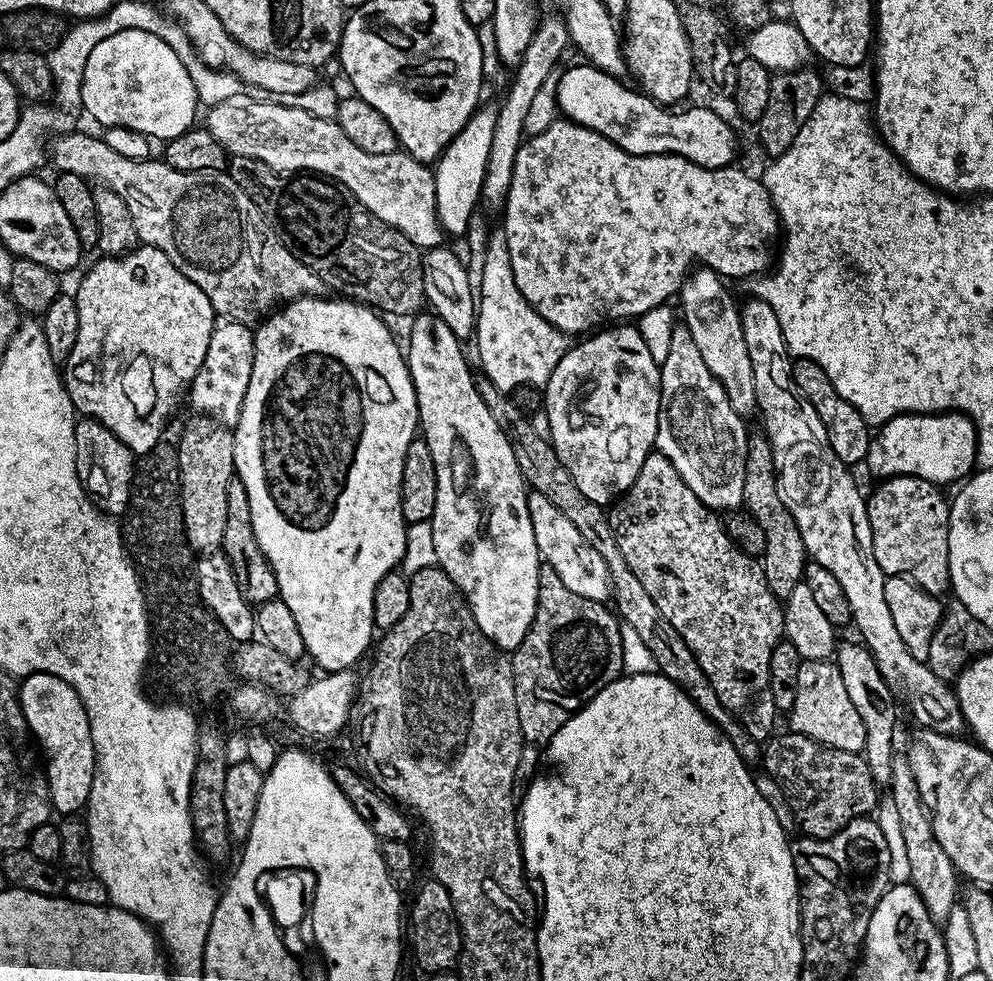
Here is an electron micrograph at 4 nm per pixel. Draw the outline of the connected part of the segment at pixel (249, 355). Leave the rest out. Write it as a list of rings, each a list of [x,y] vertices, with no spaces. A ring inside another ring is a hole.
[[[221,319],[210,334],[210,346],[206,346],[206,358],[190,385],[192,404],[197,413],[220,421],[225,426],[234,426],[242,414],[242,402],[246,398],[246,386],[250,386],[250,370],[254,366],[254,332],[249,325],[240,324],[237,320]]]

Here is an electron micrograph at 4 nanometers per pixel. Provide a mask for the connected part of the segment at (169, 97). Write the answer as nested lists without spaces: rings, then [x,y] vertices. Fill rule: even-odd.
[[[122,29],[120,33],[106,37],[104,50],[104,128],[129,128],[141,132],[153,141],[167,142],[178,138],[197,123],[196,87],[178,54],[167,40],[158,38],[146,30]]]

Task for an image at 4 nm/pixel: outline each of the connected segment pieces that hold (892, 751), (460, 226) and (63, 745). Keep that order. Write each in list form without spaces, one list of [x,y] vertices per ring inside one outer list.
[[[837,643],[834,663],[842,674],[842,683],[850,694],[850,702],[854,702],[854,710],[858,710],[858,718],[862,718],[862,726],[866,726],[866,742],[862,753],[864,761],[870,766],[870,774],[876,785],[888,786],[892,783],[892,757],[898,752],[892,741],[896,736],[896,700],[892,697],[894,688],[880,672],[871,652],[863,643],[855,643]]]
[[[477,107],[476,113],[466,122],[464,129],[445,146],[434,164],[436,213],[440,219],[441,229],[449,237],[460,238],[465,235],[468,223],[471,222],[473,213],[477,211],[482,200],[486,162],[490,158],[490,142],[493,141],[497,114],[495,107],[484,107]]]
[[[30,672],[23,677],[18,684],[20,697],[20,709],[24,715],[24,721],[28,723],[29,733],[34,737],[35,743],[44,747],[44,756],[48,759],[46,775],[48,777],[48,799],[57,813],[76,814],[85,807],[88,795],[92,789],[92,779],[96,773],[96,751],[94,742],[90,738],[90,722],[86,718],[86,710],[82,706],[82,698],[70,686],[68,681],[58,678],[54,674],[45,672]]]

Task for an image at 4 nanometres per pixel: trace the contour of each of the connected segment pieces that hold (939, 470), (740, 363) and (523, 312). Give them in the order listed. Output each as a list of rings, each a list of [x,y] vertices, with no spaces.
[[[956,412],[896,416],[875,429],[866,467],[880,476],[876,478],[917,476],[945,486],[951,480],[963,481],[977,467],[977,443],[976,426],[969,416]]]
[[[693,267],[678,293],[680,308],[684,311],[682,322],[690,330],[690,336],[697,343],[710,374],[714,374],[714,378],[722,382],[722,390],[726,390],[730,406],[734,406],[734,410],[741,414],[755,413],[754,371],[749,351],[746,350],[745,335],[742,334],[740,304],[724,284],[727,284],[725,277],[717,274],[714,269]]]
[[[496,230],[488,237],[486,262],[482,273],[482,298],[476,310],[476,352],[480,355],[483,375],[498,390],[512,394],[515,388],[529,384],[536,390],[547,384],[554,366],[564,357],[570,340],[560,332],[538,310],[526,302],[514,282],[510,266],[510,254],[503,231]]]

